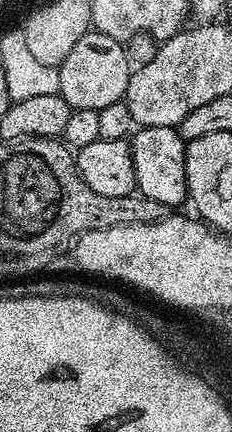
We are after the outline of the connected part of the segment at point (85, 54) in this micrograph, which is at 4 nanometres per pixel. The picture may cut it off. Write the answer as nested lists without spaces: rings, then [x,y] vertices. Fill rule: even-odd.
[[[92,29],[77,45],[69,51],[69,56],[59,67],[59,93],[72,110],[97,110],[109,104],[124,101],[129,88],[133,63],[127,59],[127,50],[122,41],[113,36],[105,36],[101,31]]]

